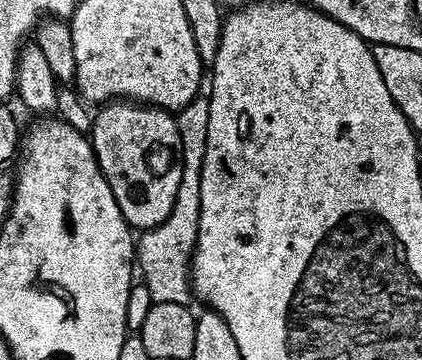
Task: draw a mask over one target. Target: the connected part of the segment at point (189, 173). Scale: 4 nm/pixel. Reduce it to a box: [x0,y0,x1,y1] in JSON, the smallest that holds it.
[135,97,209,305]

